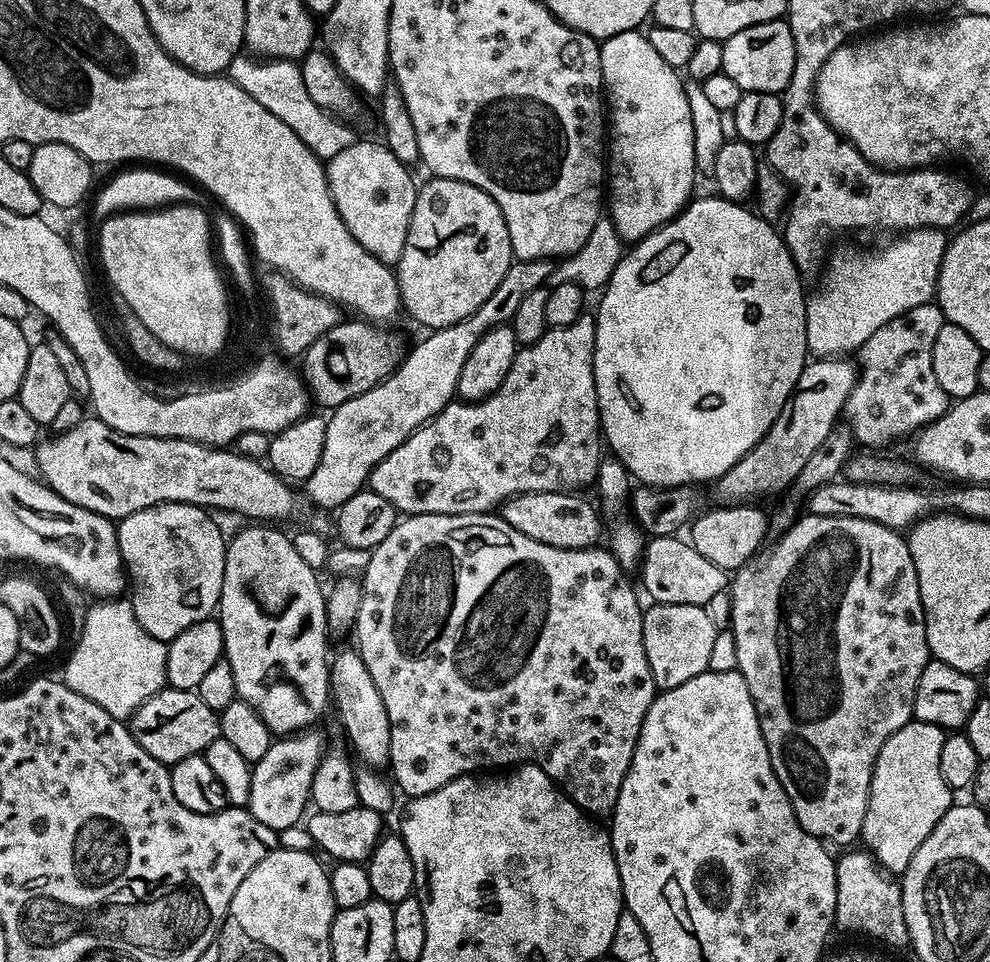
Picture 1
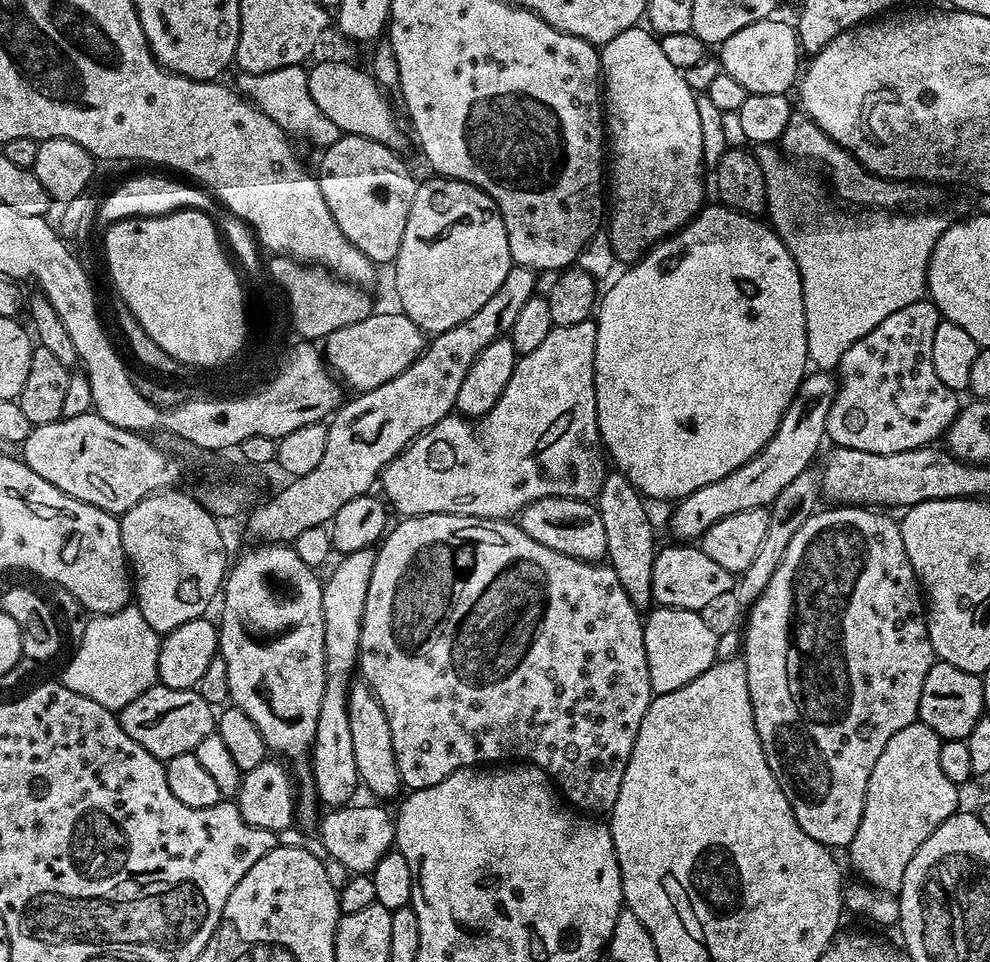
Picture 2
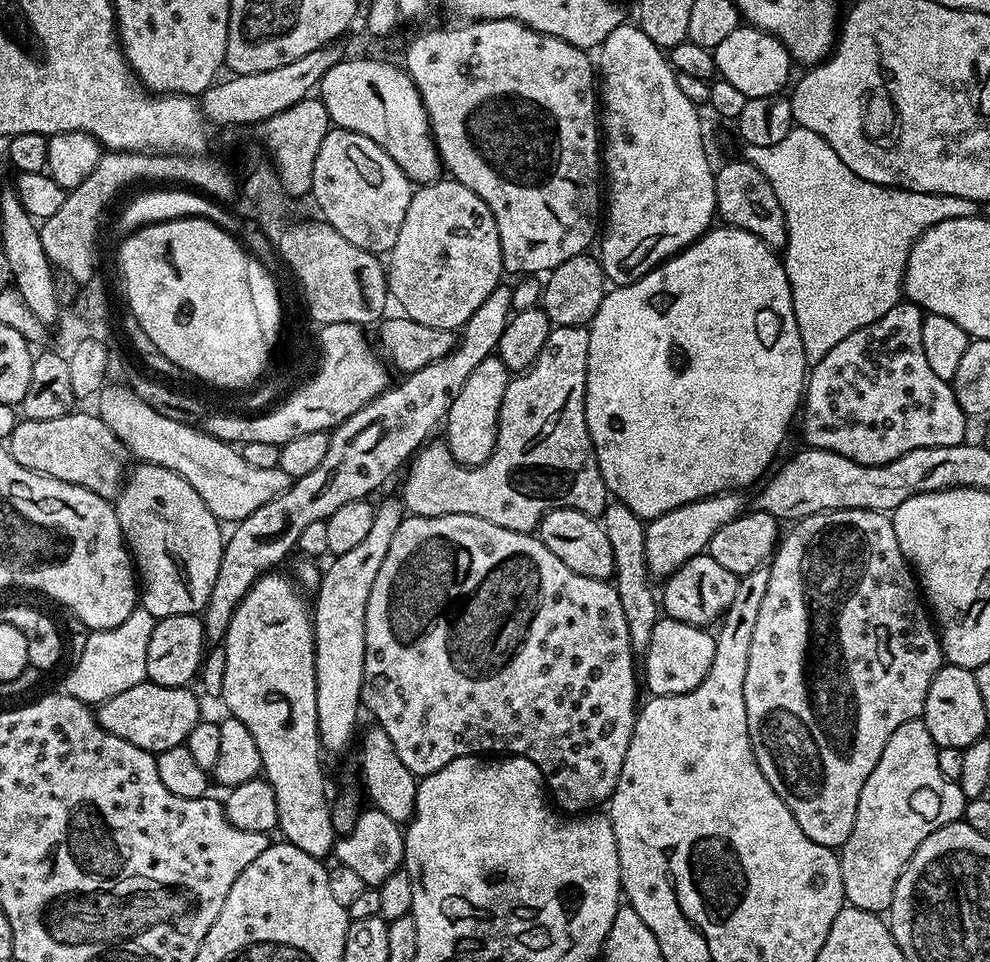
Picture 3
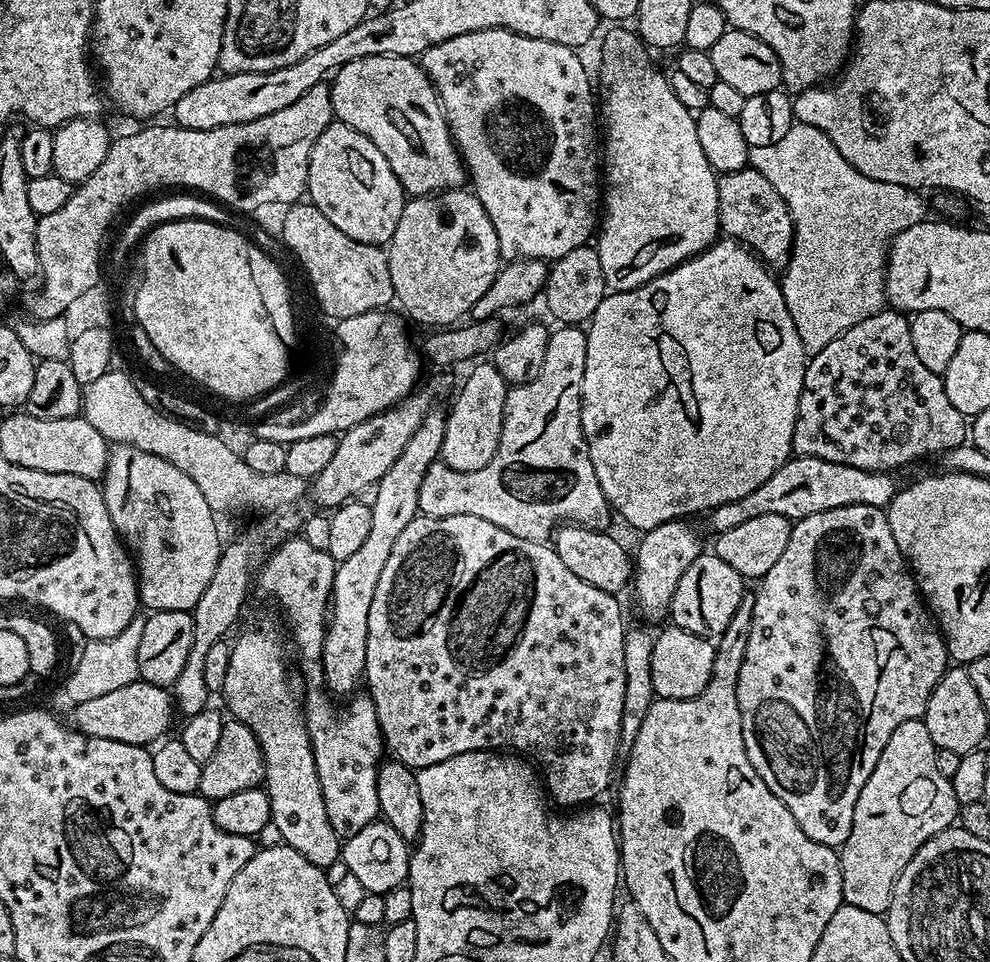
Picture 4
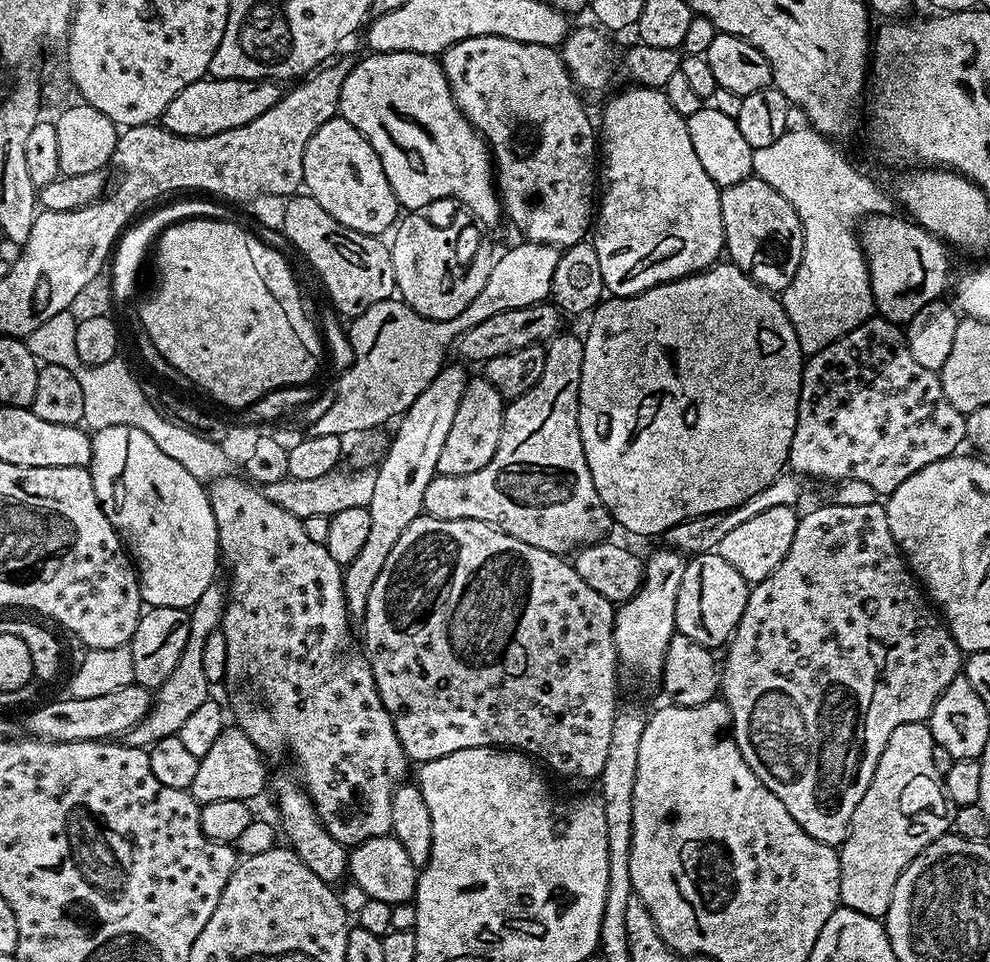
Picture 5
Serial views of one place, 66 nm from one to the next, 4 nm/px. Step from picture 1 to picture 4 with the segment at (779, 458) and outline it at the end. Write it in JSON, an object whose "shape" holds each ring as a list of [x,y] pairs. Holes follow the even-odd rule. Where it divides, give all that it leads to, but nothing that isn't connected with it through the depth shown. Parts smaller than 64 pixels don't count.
{"shape":[[[687,519],[671,520],[654,530],[643,533],[639,538],[640,545],[634,551],[634,588],[636,600],[640,603],[640,612],[652,620],[660,620],[669,615],[672,606],[672,595],[678,590],[678,578],[686,574],[686,566],[702,554],[700,536],[691,528]]]}

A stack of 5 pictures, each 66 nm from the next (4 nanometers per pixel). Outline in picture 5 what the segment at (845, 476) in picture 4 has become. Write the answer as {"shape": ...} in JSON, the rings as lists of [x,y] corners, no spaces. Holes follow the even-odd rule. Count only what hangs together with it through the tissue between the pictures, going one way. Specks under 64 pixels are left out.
{"shape":[[[785,470],[774,478],[774,482],[770,482],[770,486],[766,486],[766,490],[754,494],[754,498],[746,498],[746,502],[742,502],[730,510],[706,514],[693,520],[683,520],[678,526],[670,526],[670,530],[664,532],[663,543],[688,558],[701,556],[707,552],[715,552],[719,549],[722,538],[726,538],[726,534],[731,534],[738,526],[743,526],[749,518],[758,518],[758,514],[762,514],[762,510],[790,508],[799,505],[800,495],[804,492],[800,480],[799,475]]]}

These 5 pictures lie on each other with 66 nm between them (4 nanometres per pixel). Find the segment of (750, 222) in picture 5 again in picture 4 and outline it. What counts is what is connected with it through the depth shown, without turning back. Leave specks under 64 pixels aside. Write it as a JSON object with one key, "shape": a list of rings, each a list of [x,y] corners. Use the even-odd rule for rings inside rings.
{"shape":[[[751,166],[737,172],[723,173],[716,185],[721,233],[739,240],[769,269],[787,268],[792,257],[796,227],[786,202],[782,202],[782,194],[778,194],[778,190],[774,190],[774,186],[770,186],[770,182],[766,182],[766,178],[762,178],[762,174],[758,174],[758,170]]]}

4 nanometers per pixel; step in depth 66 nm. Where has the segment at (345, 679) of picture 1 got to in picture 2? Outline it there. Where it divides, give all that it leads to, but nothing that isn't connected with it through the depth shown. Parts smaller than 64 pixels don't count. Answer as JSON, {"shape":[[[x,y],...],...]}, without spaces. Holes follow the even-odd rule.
{"shape":[[[356,682],[348,689],[348,713],[350,735],[354,738],[354,763],[358,766],[361,785],[365,789],[368,787],[374,795],[381,796],[376,797],[381,801],[395,801],[401,795],[402,785],[398,774],[398,758],[394,758],[394,738],[390,738],[390,722],[386,722],[386,714],[367,684]]]}

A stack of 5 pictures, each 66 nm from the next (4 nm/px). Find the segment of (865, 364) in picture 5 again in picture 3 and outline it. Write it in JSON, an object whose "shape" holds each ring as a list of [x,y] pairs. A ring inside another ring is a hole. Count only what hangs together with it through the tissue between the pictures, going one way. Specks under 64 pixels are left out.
{"shape":[[[901,302],[892,307],[878,322],[866,326],[862,330],[854,330],[850,338],[842,338],[826,358],[822,358],[817,364],[811,365],[806,376],[806,391],[802,397],[802,416],[804,412],[804,441],[810,448],[821,448],[837,452],[843,456],[848,456],[851,460],[861,460],[864,464],[889,464],[894,458],[902,458],[902,454],[910,454],[910,450],[922,450],[926,446],[954,446],[965,443],[968,432],[969,417],[964,415],[962,406],[958,406],[958,398],[949,381],[938,378],[926,362],[926,350],[922,350],[922,322],[925,313],[916,304],[911,302]]]}

